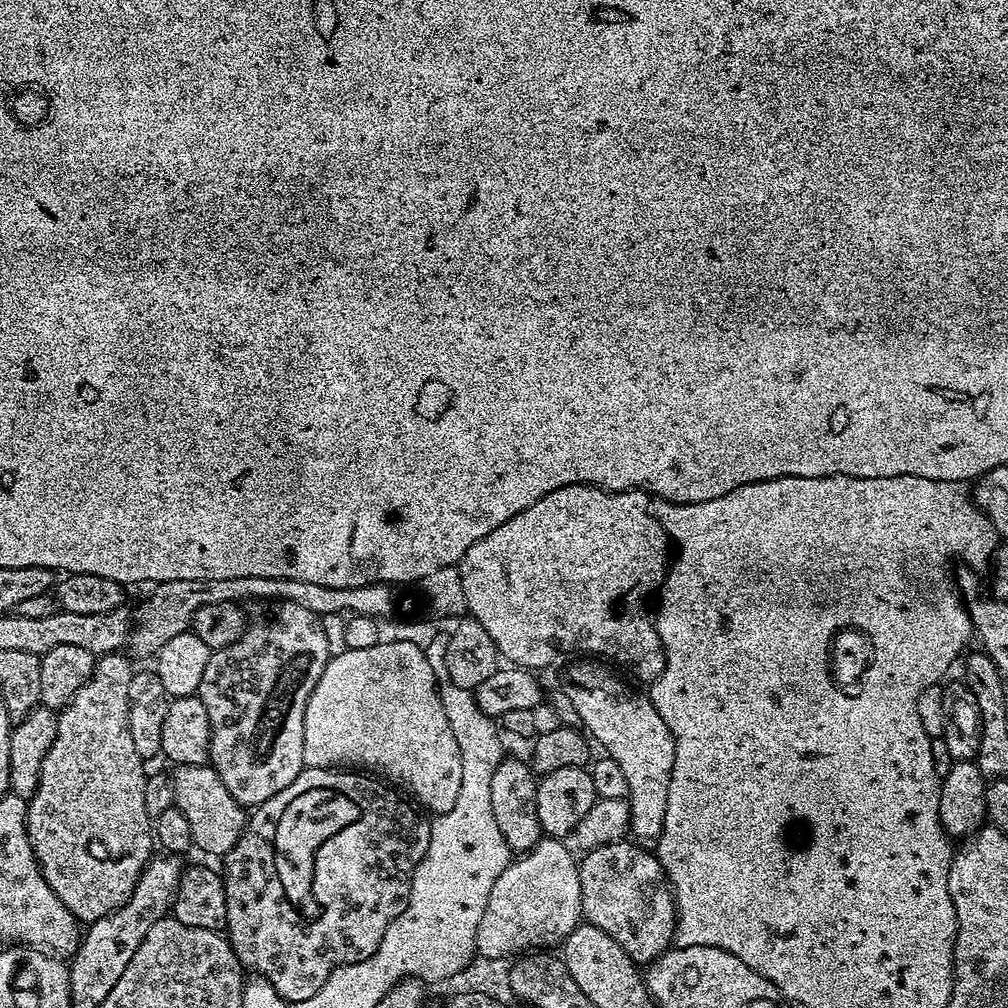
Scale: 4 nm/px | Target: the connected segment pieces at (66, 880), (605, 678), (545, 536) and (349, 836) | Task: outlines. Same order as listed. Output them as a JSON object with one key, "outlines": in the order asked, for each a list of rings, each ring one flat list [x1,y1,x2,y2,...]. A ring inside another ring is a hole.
{"outlines":[[[105,654,95,661,93,674,84,686,58,715,58,734,54,738,54,746,50,746,50,754,46,754,46,762,42,762,42,774,38,782,38,790,28,801,28,837,40,863,40,869,45,882,62,898,66,910,70,910,81,922,93,922,104,918,112,911,118,910,126,902,138,882,143,870,153,859,154,852,154,820,146,814,146,782,148,776,144,768,145,761,141,760,138,750,134,750,134,738,130,738,130,714,128,713,128,698,130,696,130,678,134,675,134,667,124,654]],[[596,660,585,661,576,662,567,670,560,690,573,703,587,735,605,749,605,755,618,763,626,777,631,837,642,846,651,845,660,839,665,822,674,760,673,734,654,709,649,695,636,692,616,678,607,665]],[[571,484,562,486,546,498,534,502,534,506,526,506,522,514,514,514,498,530,490,530,486,538,478,538,470,550,459,562,459,570,462,580,462,589,466,598,466,608,471,619,482,622,486,634,494,642,497,653,504,656,509,665,526,668,529,670,541,670,547,664,552,664,563,652,589,652,592,658,603,658,605,661,613,660,621,664,632,676,640,680,651,682,660,677,660,671,664,669,664,647,660,645,660,639,656,633,656,626,653,617,650,615,650,604,648,599,653,599,654,593,664,583,664,574,668,571,670,563,670,541,664,528,658,522,655,511,650,507,650,496,646,492,608,492,605,488,596,488,592,484]],[[305,768,298,774,298,778,294,778,294,782,290,782,290,786,286,786,286,790,278,790,274,798,255,805,253,812,256,813,247,817,240,841,222,860,226,890,226,939,232,945,241,965,249,973,268,980,270,986,274,986,274,990,278,990,278,994,282,994,282,998,294,1006,306,998,314,998,314,994,322,990,326,978,330,978,334,970,370,958,374,950,378,950,378,942,382,942,382,934,386,934,390,922,394,922,394,918,398,918,398,914,406,910,410,902,412,875,430,846,432,825,429,817,419,816,415,810,417,811,399,791,393,790,387,783,356,770,335,768]]]}

